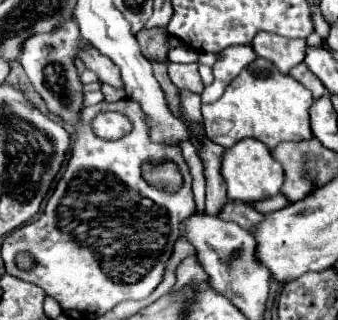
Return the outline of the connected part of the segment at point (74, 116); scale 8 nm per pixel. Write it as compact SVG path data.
M64 21L58 29L54 29L52 33L38 33L28 37L20 49L22 49L22 67L30 79L30 83L34 85L34 89L42 95L42 99L48 105L50 113L60 115L66 123L76 125L80 119L80 111L82 111L82 83L78 77L78 71L74 67L74 53L76 47L80 43L80 31L76 27L76 21Z

